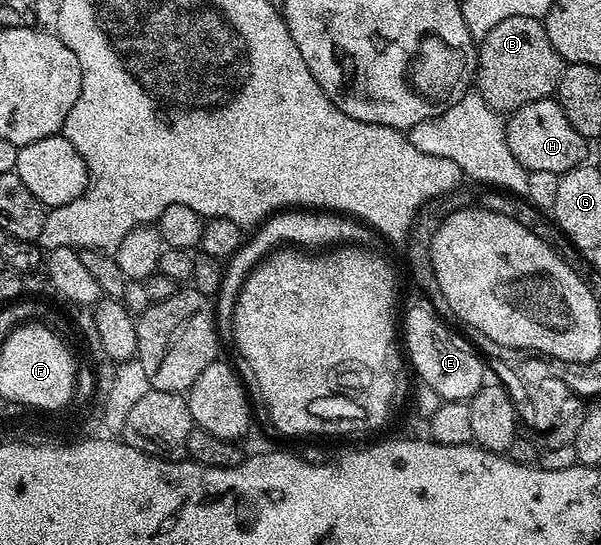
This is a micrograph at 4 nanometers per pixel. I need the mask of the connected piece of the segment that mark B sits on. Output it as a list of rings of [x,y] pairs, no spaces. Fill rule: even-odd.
[[[509,16],[504,22],[496,22],[492,30],[477,45],[478,70],[476,73],[476,91],[479,96],[492,106],[499,114],[509,114],[528,102],[544,100],[555,95],[558,79],[564,67],[564,61],[560,54],[548,42],[546,25],[536,16]]]

